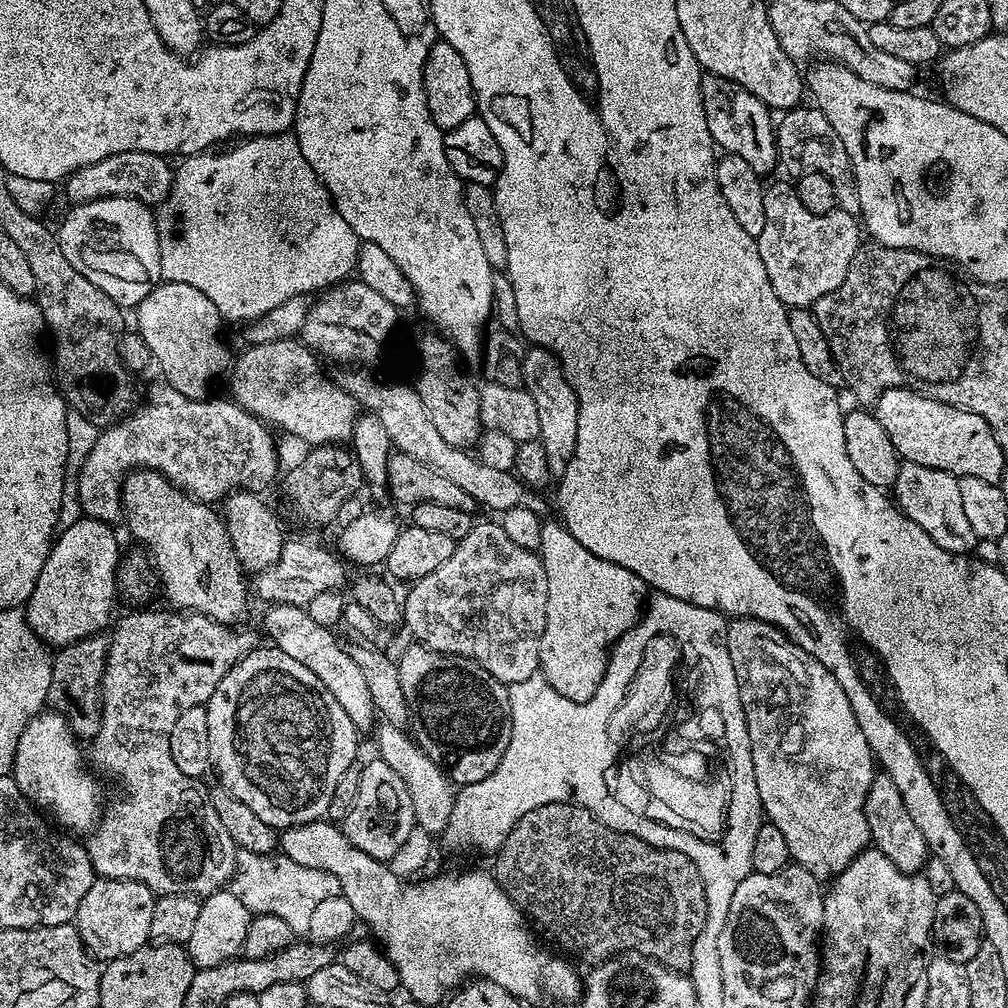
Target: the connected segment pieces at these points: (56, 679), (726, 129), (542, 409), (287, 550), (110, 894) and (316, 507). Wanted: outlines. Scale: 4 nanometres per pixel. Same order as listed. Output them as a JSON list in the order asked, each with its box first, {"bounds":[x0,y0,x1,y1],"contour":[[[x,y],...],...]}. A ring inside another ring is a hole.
[{"bounds":[51,634,109,738],"contour":[[[104,634],[87,636],[78,642],[63,645],[57,651],[60,653],[52,656],[51,703],[56,703],[55,707],[61,713],[66,714],[73,733],[80,738],[95,736],[100,723],[100,712],[97,711],[97,708],[102,700],[100,682],[104,673],[104,663],[108,660],[109,643],[109,637]],[[84,708],[88,712],[84,712]]]},{"bounds":[700,74,778,178],"contour":[[[711,74],[701,75],[700,93],[702,106],[706,110],[706,126],[712,135],[713,145],[738,158],[746,158],[750,170],[757,172],[761,178],[767,177],[767,172],[778,164],[774,116],[768,105],[733,80]]]},{"bounds":[520,346,578,478],"contour":[[[532,346],[527,350],[529,352],[523,353],[520,361],[520,376],[524,380],[523,387],[532,394],[538,408],[539,441],[545,450],[549,470],[553,477],[559,478],[563,476],[564,468],[574,454],[578,442],[578,398],[566,378],[559,358],[549,348]]]},{"bounds":[254,539,347,608],"contour":[[[285,539],[284,549],[274,562],[274,566],[263,573],[262,578],[254,584],[254,592],[262,599],[272,604],[293,604],[304,608],[310,602],[310,598],[326,592],[341,589],[346,580],[347,565],[333,552],[333,554],[308,540]]]},{"bounds":[74,878,156,961],"contour":[[[97,878],[92,881],[90,890],[86,890],[82,902],[78,902],[74,923],[82,942],[97,961],[117,960],[149,943],[156,898],[150,886],[137,880]]]},{"bounds":[284,443,364,524],"contour":[[[339,443],[309,447],[308,453],[284,476],[288,496],[296,503],[296,516],[304,524],[332,524],[342,502],[353,499],[364,484],[360,464],[348,446]]]}]

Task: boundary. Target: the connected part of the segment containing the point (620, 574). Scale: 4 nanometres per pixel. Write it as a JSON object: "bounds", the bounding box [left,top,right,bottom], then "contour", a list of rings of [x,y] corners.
{"bounds":[538,519,646,702],"contour":[[[545,519],[541,526],[541,544],[538,549],[540,560],[545,566],[548,593],[546,594],[545,628],[541,632],[539,671],[564,700],[586,702],[594,698],[608,665],[610,649],[620,637],[626,635],[646,607],[646,585],[638,574],[590,554],[574,534],[565,528],[559,519]]]}

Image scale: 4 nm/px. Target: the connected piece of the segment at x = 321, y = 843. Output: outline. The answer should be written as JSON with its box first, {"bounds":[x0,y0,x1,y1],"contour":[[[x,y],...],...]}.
{"bounds":[278,818,582,1006],"contour":[[[324,818],[300,824],[297,828],[283,829],[279,833],[278,848],[283,856],[299,865],[324,869],[338,878],[341,893],[350,906],[354,906],[357,921],[368,923],[369,930],[373,932],[371,935],[398,970],[400,988],[408,991],[405,993],[418,1003],[431,1006],[440,999],[441,1003],[449,990],[455,990],[473,978],[494,982],[518,999],[528,1002],[538,999],[540,992],[564,1004],[581,999],[582,976],[563,960],[563,955],[555,951],[547,952],[542,945],[536,944],[537,933],[530,927],[520,907],[504,893],[491,871],[460,872],[457,876],[405,882],[390,871],[385,861],[370,858],[370,854],[355,848],[335,823]]]}

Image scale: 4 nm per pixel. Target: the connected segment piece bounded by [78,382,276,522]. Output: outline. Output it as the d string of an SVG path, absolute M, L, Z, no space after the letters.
M167 382L149 384L152 385L148 388L148 397L145 398L144 405L142 400L142 403L133 407L127 416L120 417L116 423L103 429L89 456L82 462L78 478L78 499L85 517L105 522L111 521L111 516L119 517L122 512L122 492L119 487L112 488L112 480L119 481L133 470L161 472L171 484L181 488L195 500L205 502L223 501L237 490L260 490L263 484L268 484L275 478L276 444L272 441L273 433L263 420L251 416L245 408L241 408L228 398L196 399L179 393Z

